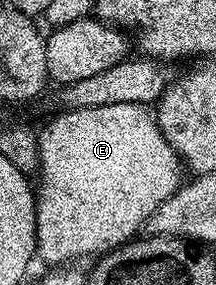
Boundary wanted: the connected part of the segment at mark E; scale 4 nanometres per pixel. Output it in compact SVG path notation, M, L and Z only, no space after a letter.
M119 103L118 105L102 105L98 109L78 109L77 111L61 110L60 115L56 115L48 123L48 128L39 132L40 140L40 187L35 188L36 197L36 255L44 258L48 265L68 265L73 261L80 261L83 255L99 256L106 251L112 251L119 247L121 243L127 243L137 234L138 229L143 228L150 213L166 201L181 186L180 171L182 164L180 158L176 156L172 147L166 141L164 134L160 132L160 126L156 123L155 114L147 106L138 103Z

